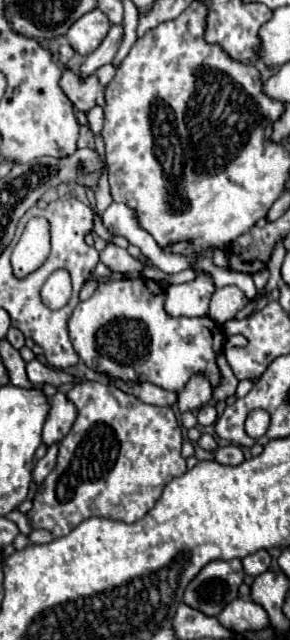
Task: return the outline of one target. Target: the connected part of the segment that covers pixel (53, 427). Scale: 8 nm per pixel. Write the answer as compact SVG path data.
M57 391L51 399L51 409L43 425L43 443L51 445L61 441L77 419L77 407L71 403L67 393Z

